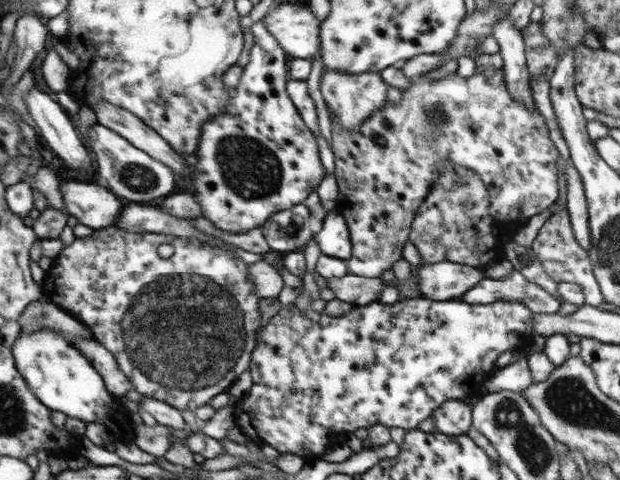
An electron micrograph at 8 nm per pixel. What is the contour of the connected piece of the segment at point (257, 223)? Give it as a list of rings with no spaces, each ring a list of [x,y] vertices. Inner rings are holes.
[[[264,20],[254,22],[251,31],[254,45],[250,49],[249,63],[243,68],[238,85],[232,89],[226,111],[206,123],[201,149],[196,154],[198,164],[193,167],[191,174],[192,187],[196,191],[194,196],[206,209],[206,217],[232,233],[260,228],[276,212],[304,203],[306,197],[317,190],[324,175],[316,141],[312,139],[310,129],[286,93],[288,71],[284,65],[286,55],[282,51],[283,47],[266,28]]]

